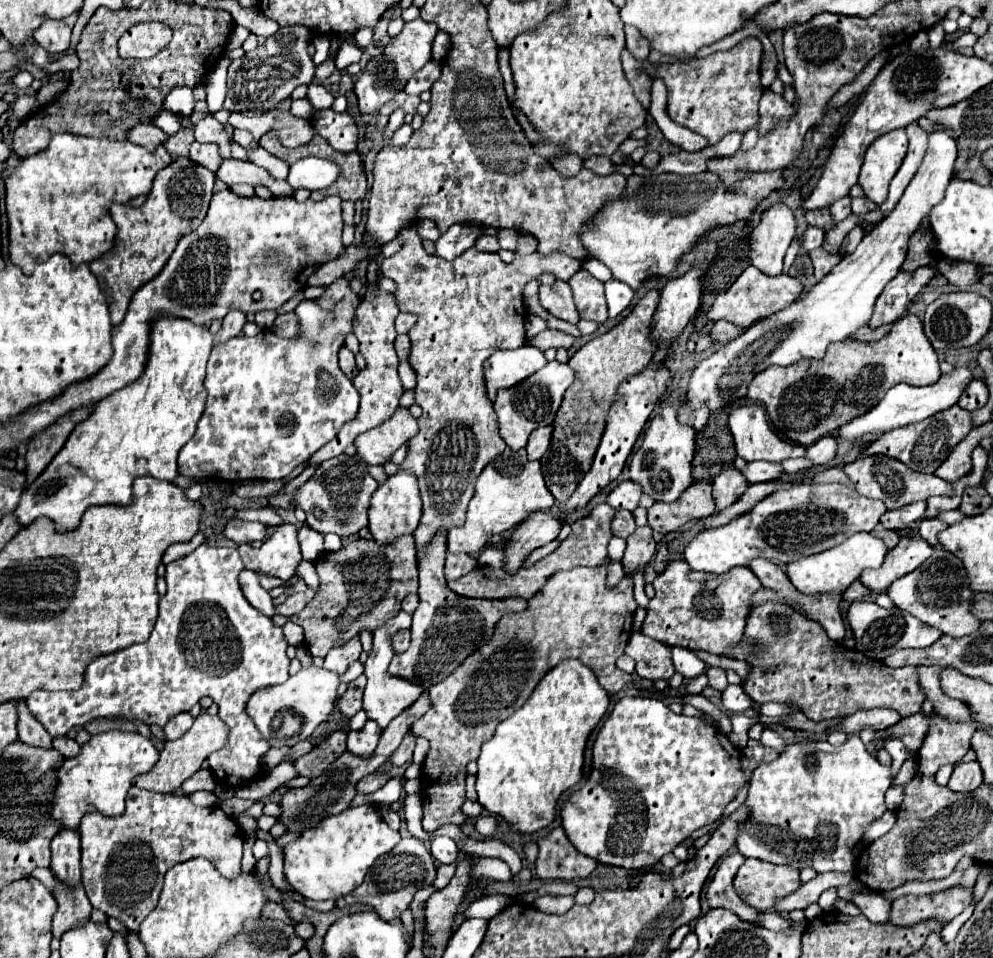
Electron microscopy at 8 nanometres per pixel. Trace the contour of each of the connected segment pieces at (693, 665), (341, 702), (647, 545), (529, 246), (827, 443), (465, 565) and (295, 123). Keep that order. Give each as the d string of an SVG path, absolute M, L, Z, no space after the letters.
M672 646L670 650L672 650L672 662L674 662L674 666L676 666L676 672L682 674L684 678L692 680L692 678L696 678L704 672L706 664L702 662L702 660L698 660L698 658L694 656L694 652L690 652L688 648Z
M362 674L354 682L350 682L346 694L336 700L336 706L338 706L338 710L344 716L352 718L362 708L362 692L364 692L364 686L366 686L366 676Z
M638 526L630 536L628 536L628 546L624 552L624 568L628 572L634 570L644 570L644 566L650 562L650 558L656 552L656 542L652 538L652 528L650 526Z
M520 234L520 240L518 240L518 254L532 254L534 250L536 250L536 246L538 246L538 242L536 242L536 238L534 236L530 236L530 234Z
M824 436L814 444L806 446L806 458L812 460L812 466L825 465L834 460L838 440L834 436Z
M448 554L446 556L446 566L444 566L446 580L452 580L456 576L464 576L466 572L474 570L476 566L478 566L478 562L476 562L474 556L468 556L468 554Z
M286 112L278 118L276 130L278 130L278 136L280 136L282 144L288 146L288 148L296 148L300 144L306 144L314 134L314 128L308 120L296 118L290 112Z

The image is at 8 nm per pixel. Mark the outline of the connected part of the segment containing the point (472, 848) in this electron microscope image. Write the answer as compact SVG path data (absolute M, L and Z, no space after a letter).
M464 840L464 852L472 854L472 856L496 856L500 860L504 860L510 866L512 874L518 874L522 868L520 856L504 842L500 840Z

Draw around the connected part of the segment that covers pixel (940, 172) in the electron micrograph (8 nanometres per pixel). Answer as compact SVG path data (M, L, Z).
M944 130L930 132L928 150L922 158L922 164L896 208L882 222L878 222L872 232L866 232L858 248L844 256L830 274L826 274L812 286L810 292L804 294L804 298L798 298L796 304L790 304L774 316L752 324L742 336L730 340L730 344L724 344L720 350L706 356L694 368L688 384L690 406L698 408L702 402L706 402L710 410L718 410L724 404L744 398L752 378L768 366L790 366L800 358L820 360L830 342L844 340L866 326L874 312L876 298L900 272L908 250L908 238L916 232L922 218L944 198L944 190L950 184L954 162L958 158L956 150L956 140Z

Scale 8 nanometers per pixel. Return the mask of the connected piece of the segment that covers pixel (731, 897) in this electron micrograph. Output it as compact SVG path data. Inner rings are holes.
M732 852L732 854L722 858L722 862L720 862L716 874L714 874L714 880L710 882L710 886L706 890L706 900L712 908L732 910L742 920L752 922L752 920L756 920L760 910L754 910L754 908L746 906L732 888L732 880L734 880L738 868L744 864L744 860L746 858L740 852Z

